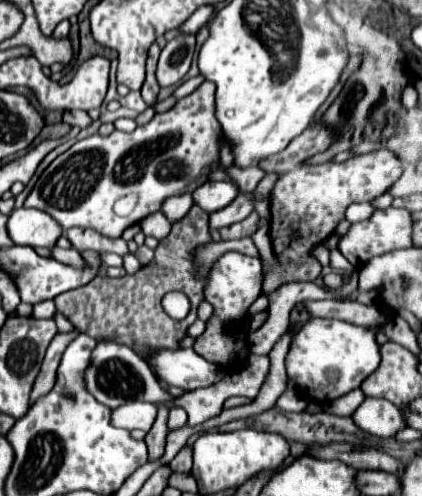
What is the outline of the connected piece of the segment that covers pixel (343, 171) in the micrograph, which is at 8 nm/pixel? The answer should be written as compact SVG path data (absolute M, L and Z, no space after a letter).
M312 124L304 134L292 140L284 152L278 152L276 156L260 162L260 168L264 168L266 172L280 174L280 180L272 190L270 224L276 264L272 272L266 274L262 284L266 296L280 284L292 280L314 280L320 274L322 266L310 256L310 250L334 232L336 224L344 218L344 210L352 202L370 202L372 198L388 192L404 172L404 162L400 162L398 156L394 156L394 152L386 148L380 148L372 154L354 156L352 160L346 160L342 164L328 162L320 166L306 166L306 158L324 152L332 144L334 136L330 134L332 132L322 124Z

